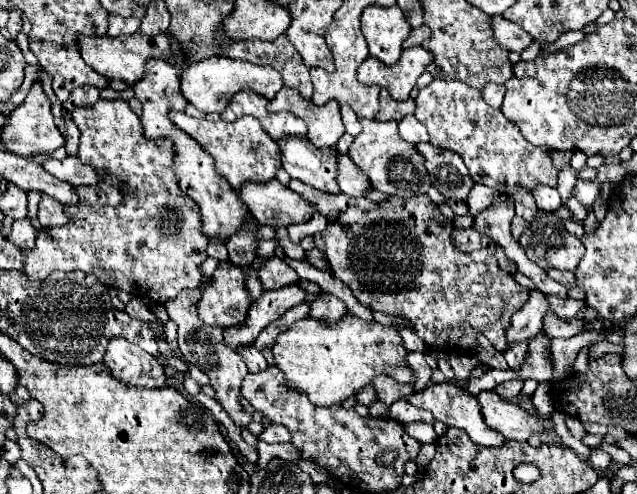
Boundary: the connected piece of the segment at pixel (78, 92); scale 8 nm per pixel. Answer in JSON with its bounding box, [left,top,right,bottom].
[64,87,100,117]

